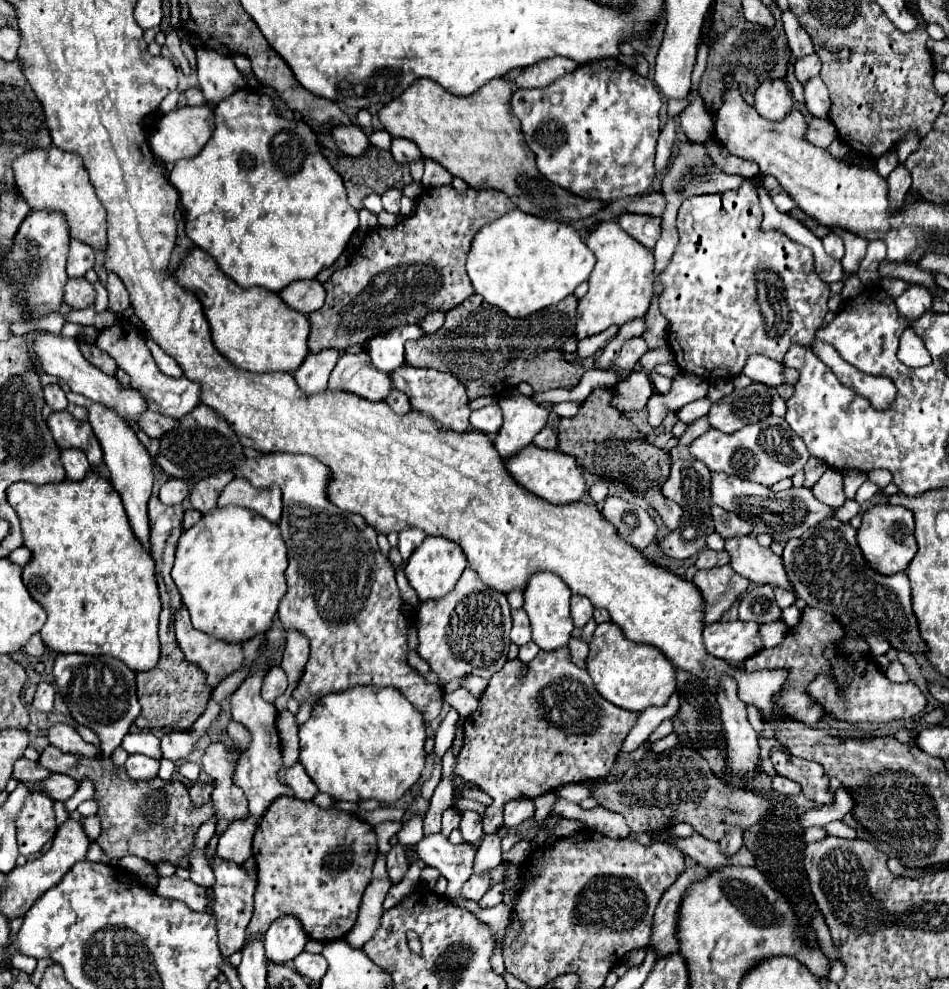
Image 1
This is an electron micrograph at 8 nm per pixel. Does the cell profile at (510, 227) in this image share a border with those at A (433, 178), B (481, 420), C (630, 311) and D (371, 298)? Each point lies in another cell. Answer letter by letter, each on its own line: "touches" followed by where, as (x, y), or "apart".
A: apart
B: apart
C: touches (593, 254)
D: touches (471, 243)

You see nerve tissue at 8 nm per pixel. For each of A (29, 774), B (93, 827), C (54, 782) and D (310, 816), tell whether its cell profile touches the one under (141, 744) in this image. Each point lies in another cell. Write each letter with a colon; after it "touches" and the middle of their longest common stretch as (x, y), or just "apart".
A: apart
B: apart
C: apart
D: apart

